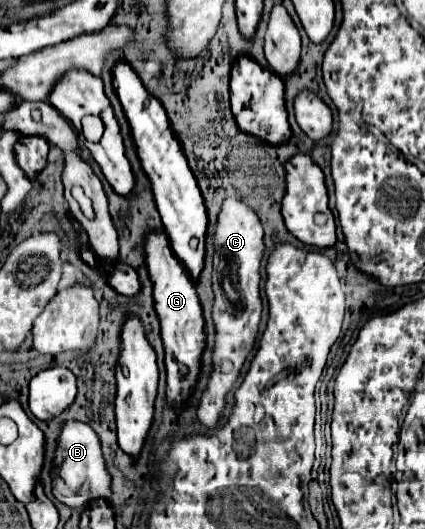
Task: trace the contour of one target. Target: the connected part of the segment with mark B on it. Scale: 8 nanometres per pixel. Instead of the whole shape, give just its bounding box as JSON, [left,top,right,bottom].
[53,420,111,512]

